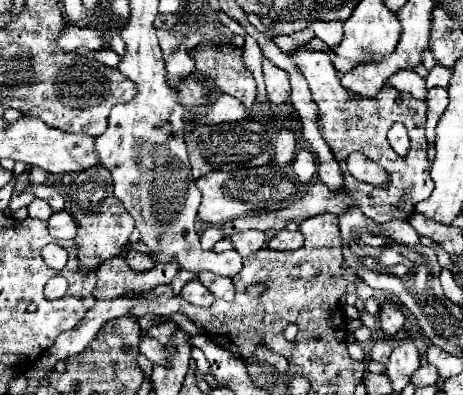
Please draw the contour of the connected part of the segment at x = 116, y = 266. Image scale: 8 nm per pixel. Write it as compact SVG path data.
M119 256L115 260L107 260L107 264L99 268L93 296L97 300L111 300L123 296L125 290L145 292L159 284L171 284L177 270L179 270L179 262L171 260L165 264L155 264L155 268L137 274L131 268L127 268L125 258Z

